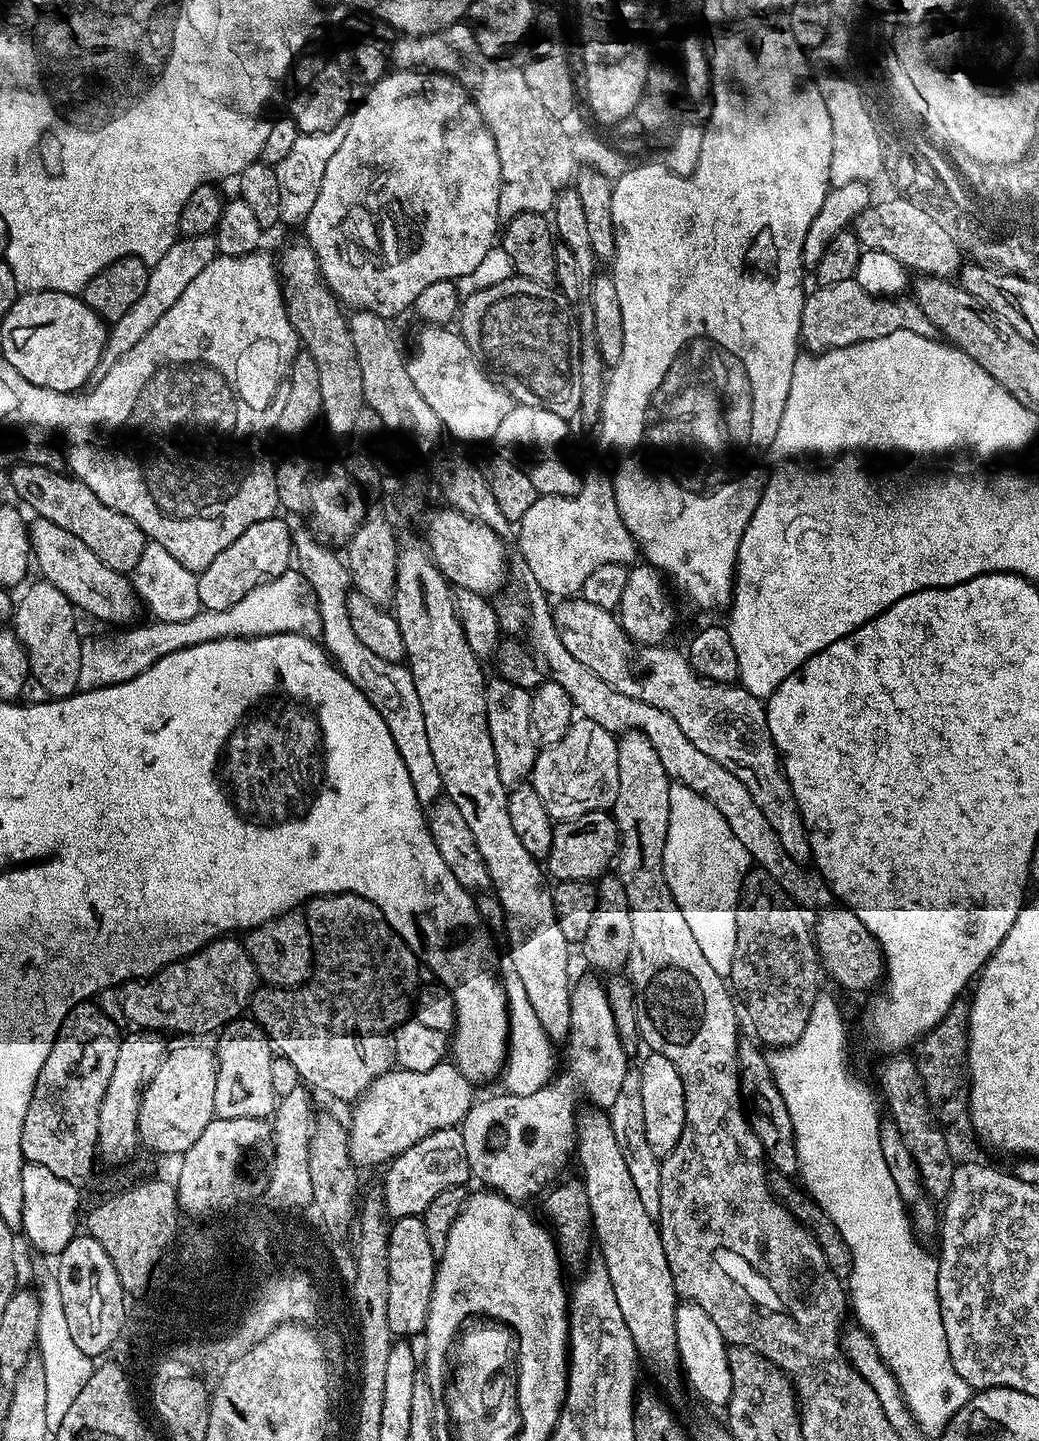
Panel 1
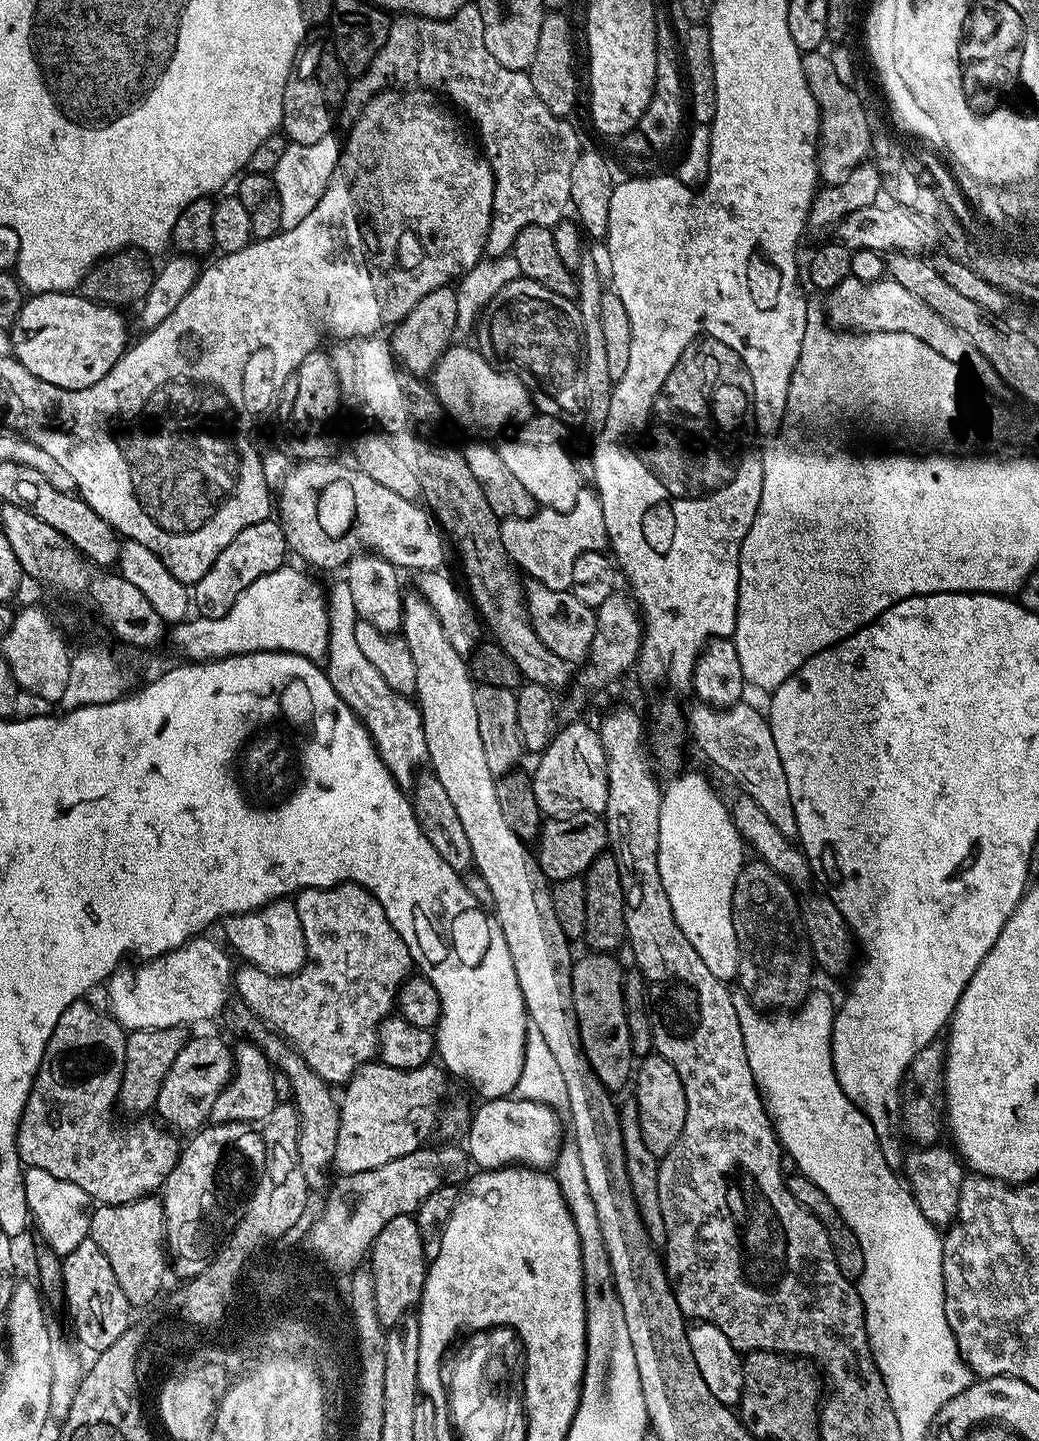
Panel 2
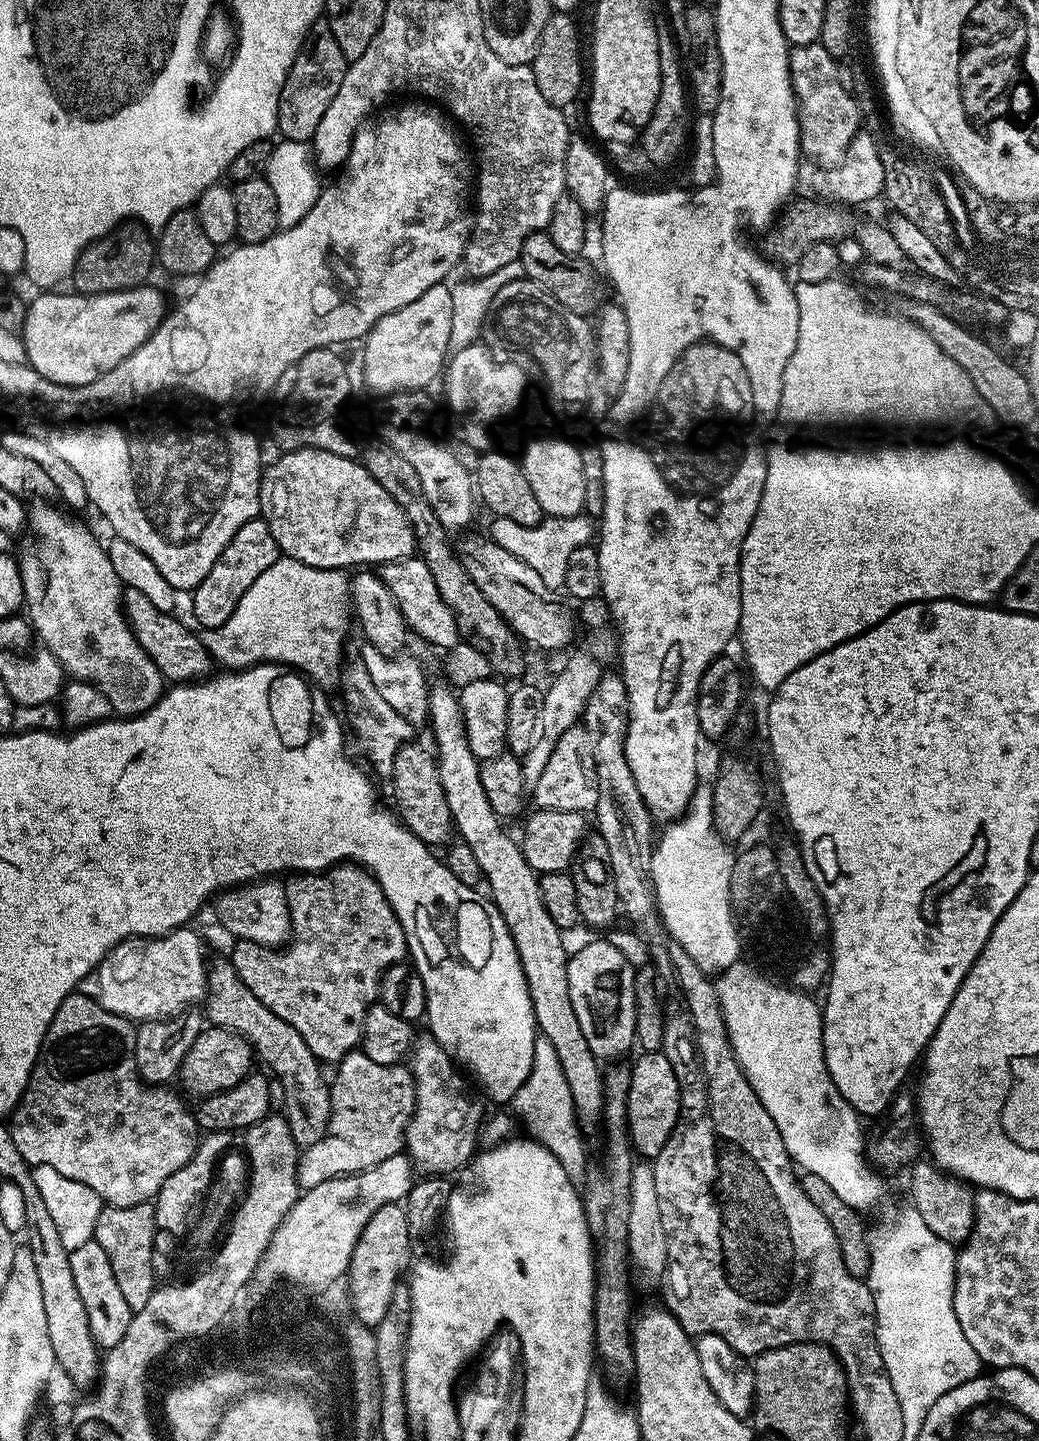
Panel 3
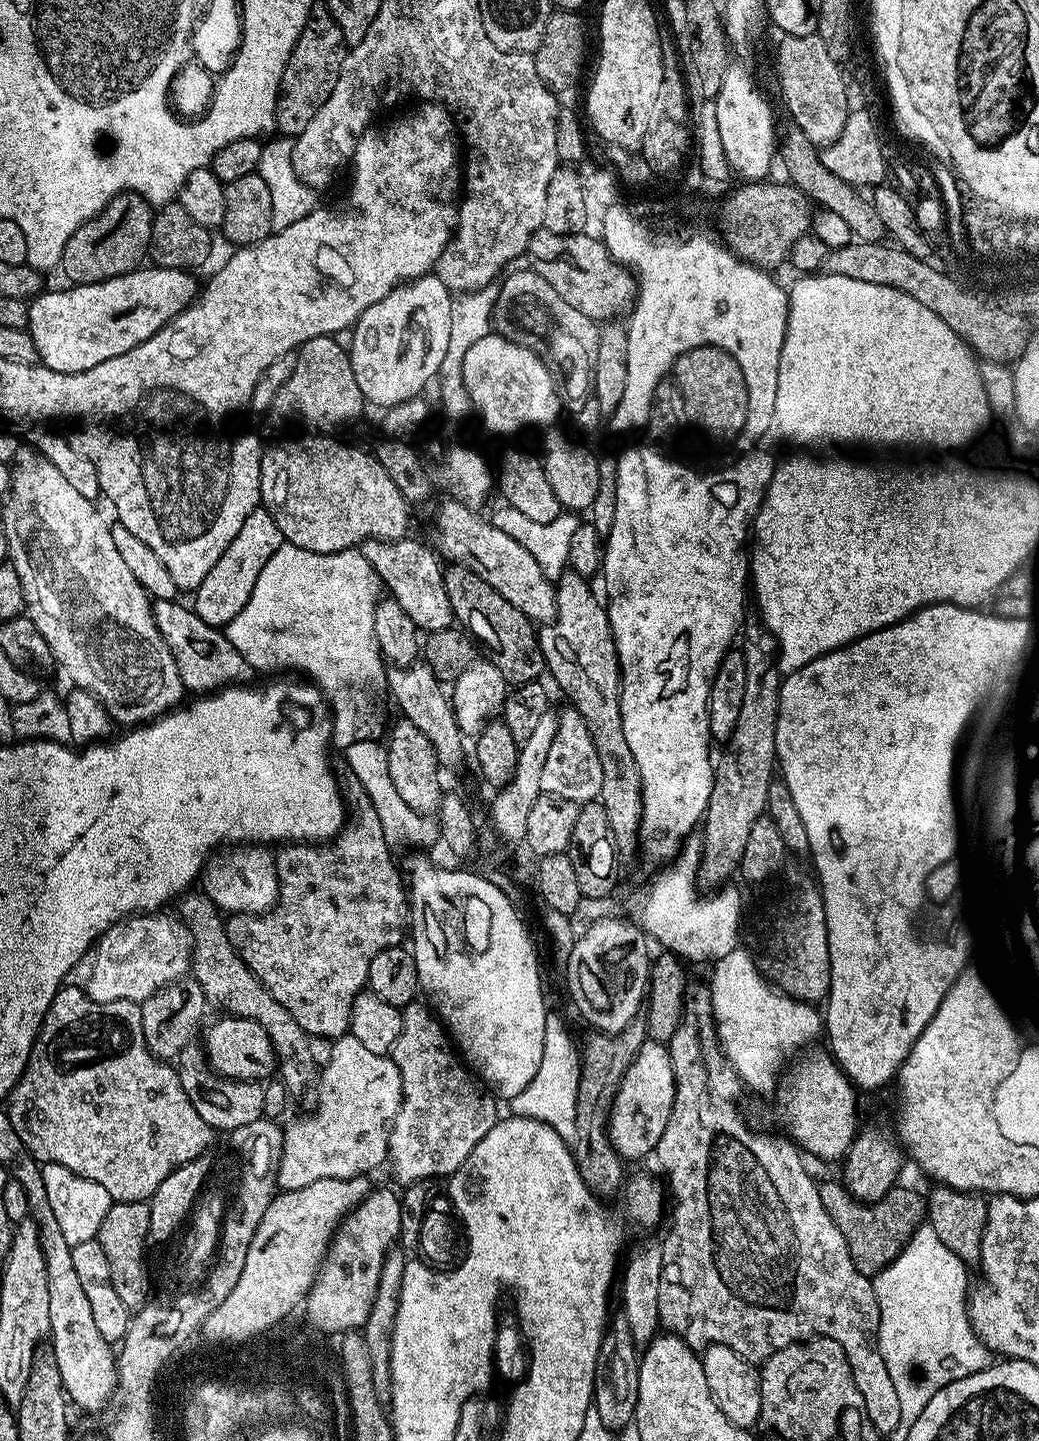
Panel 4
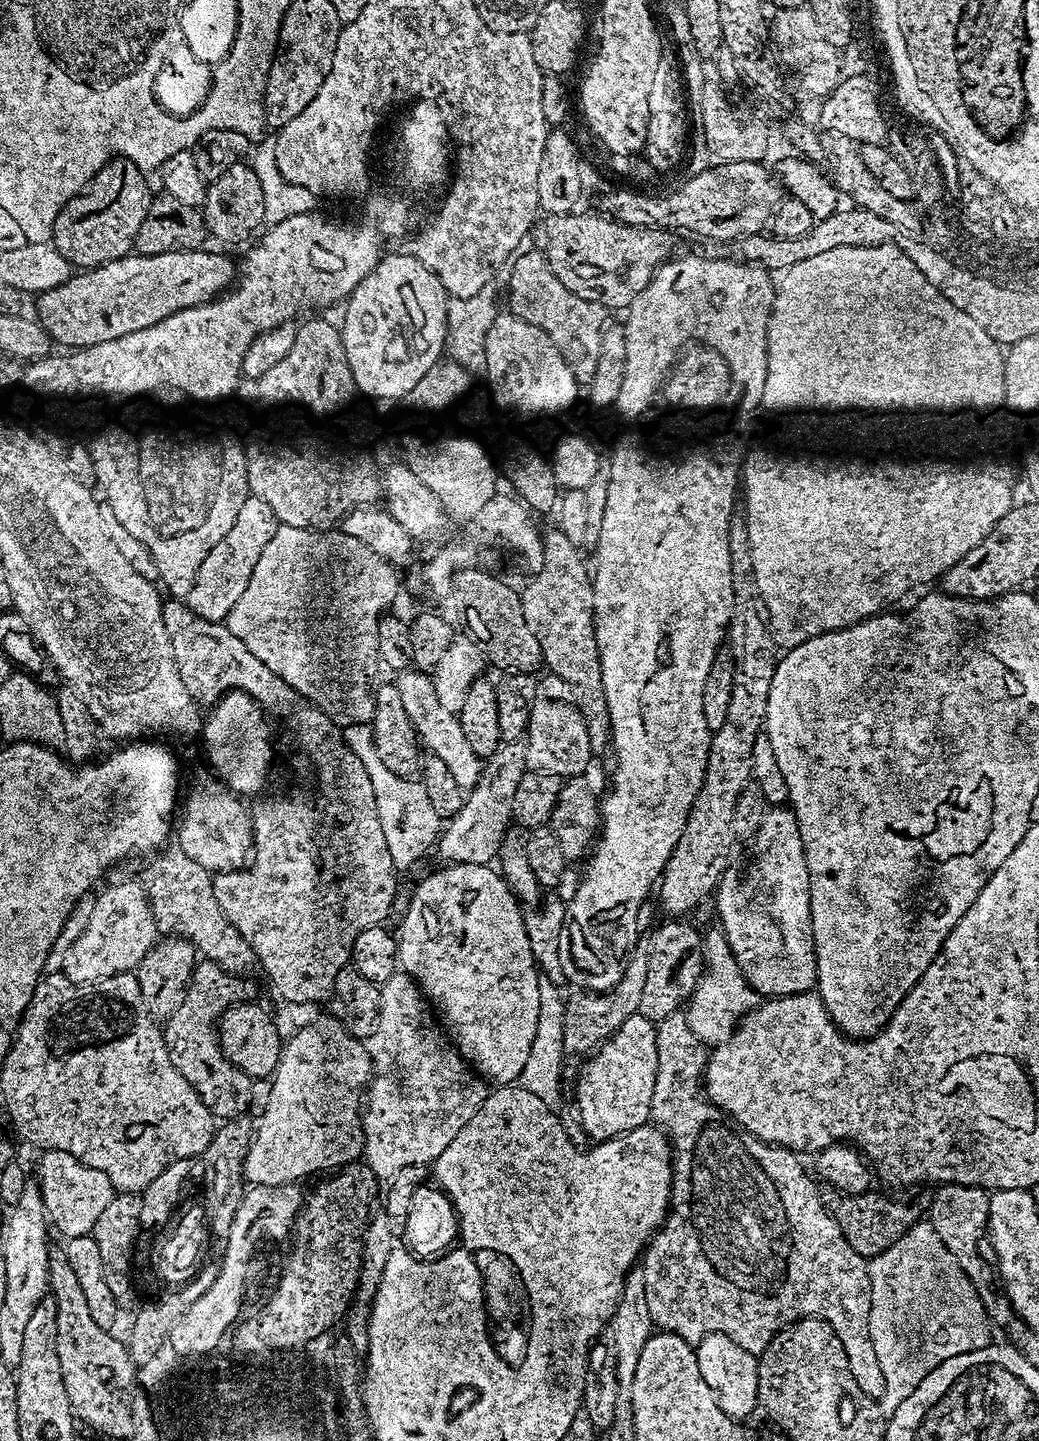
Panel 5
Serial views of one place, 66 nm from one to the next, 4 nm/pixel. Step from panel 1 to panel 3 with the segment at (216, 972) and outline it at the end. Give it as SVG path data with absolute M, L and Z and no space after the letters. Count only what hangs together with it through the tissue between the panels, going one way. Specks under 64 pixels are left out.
M192 926L175 928L165 936L123 940L111 948L106 959L100 963L98 1003L133 1022L177 1015L205 999L209 965L207 959L204 961L204 944Z

